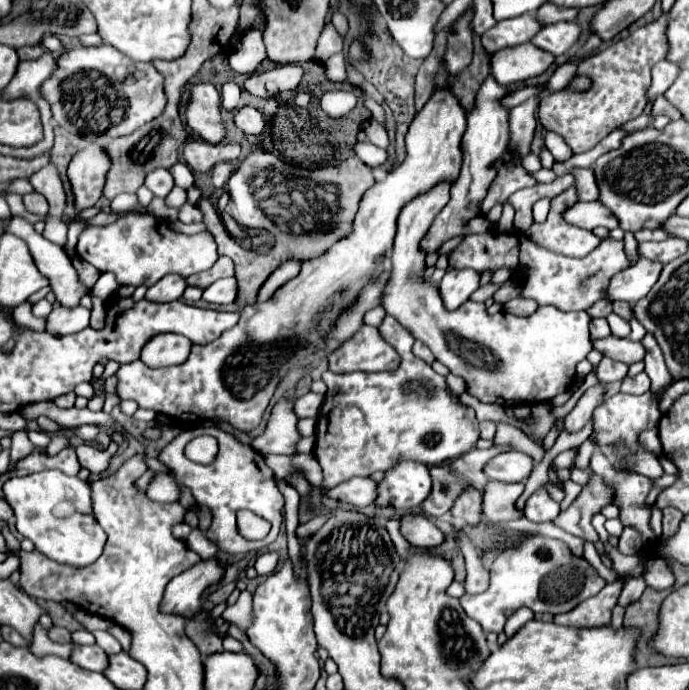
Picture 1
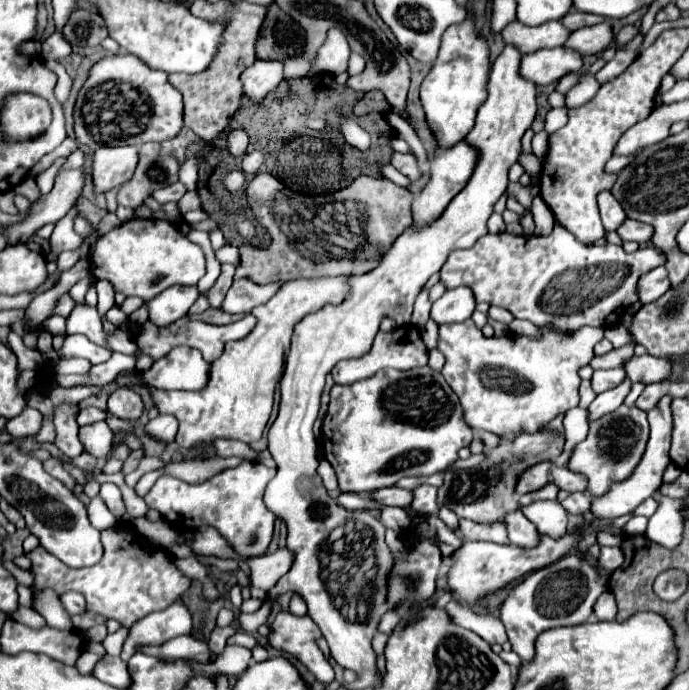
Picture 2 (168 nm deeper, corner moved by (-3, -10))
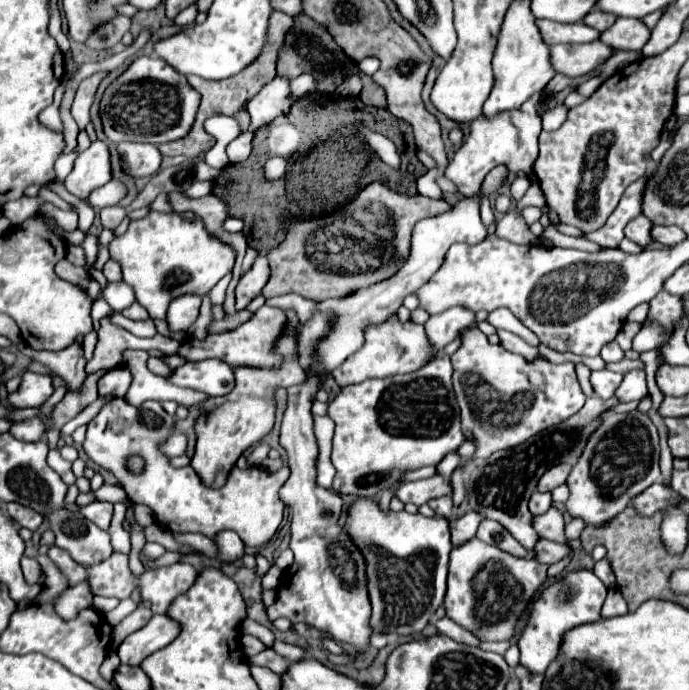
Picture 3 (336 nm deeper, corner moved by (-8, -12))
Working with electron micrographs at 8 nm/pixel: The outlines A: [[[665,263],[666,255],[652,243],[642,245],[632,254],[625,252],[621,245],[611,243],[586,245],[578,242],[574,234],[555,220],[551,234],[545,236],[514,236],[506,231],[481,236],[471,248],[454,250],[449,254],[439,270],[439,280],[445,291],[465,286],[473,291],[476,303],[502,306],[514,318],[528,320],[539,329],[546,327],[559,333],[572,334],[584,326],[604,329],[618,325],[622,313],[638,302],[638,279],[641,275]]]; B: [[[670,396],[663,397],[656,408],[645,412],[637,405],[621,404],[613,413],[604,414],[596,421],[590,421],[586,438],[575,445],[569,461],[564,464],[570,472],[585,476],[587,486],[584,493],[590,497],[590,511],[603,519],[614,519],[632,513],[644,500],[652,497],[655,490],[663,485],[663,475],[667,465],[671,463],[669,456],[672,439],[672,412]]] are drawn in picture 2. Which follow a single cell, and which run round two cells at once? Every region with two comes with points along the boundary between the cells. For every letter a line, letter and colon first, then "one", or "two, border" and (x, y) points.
A: one
B: two, border (647, 412), (649, 436), (632, 473), (622, 481), (613, 483), (605, 493), (590, 497)

